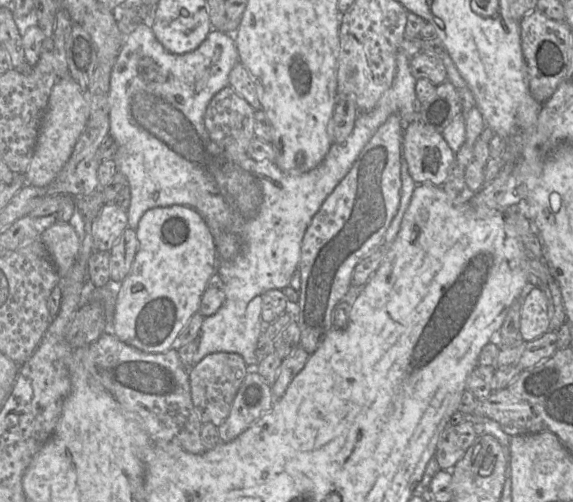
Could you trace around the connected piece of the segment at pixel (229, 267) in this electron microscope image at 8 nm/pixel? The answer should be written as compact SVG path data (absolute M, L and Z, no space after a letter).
M147 23L135 25L133 30L125 35L112 68L108 103L110 135L118 146L114 159L118 171L126 176L131 192L131 202L127 209L128 228L136 229L143 214L152 208L183 205L193 208L201 215L213 236L220 232L233 233L238 235L244 244L235 259L222 261L218 257L216 273L224 284L225 301L215 314L204 317L198 349L192 358L194 365L209 354L231 352L243 358L248 370L256 368L257 343L263 324L269 324L263 323L261 319L261 295L272 289L282 290L289 287L294 272L298 270L302 240L312 218L347 175L378 128L392 114L401 117L403 131L405 126L415 120L417 80L410 70L412 57L398 50L396 73L391 86L371 110L358 113L351 134L342 143L331 143L326 157L317 168L308 172L285 172L267 160L258 162L250 158L232 157L210 139L206 130L204 116L207 106L221 89L229 85L229 73L239 62L233 34L212 29L195 50L185 54L168 52L156 39Z

